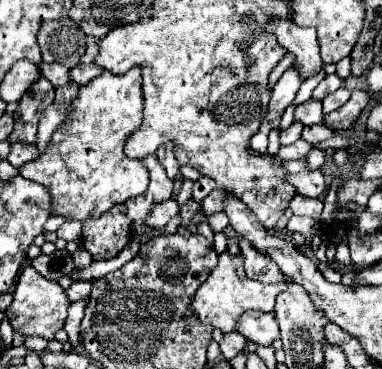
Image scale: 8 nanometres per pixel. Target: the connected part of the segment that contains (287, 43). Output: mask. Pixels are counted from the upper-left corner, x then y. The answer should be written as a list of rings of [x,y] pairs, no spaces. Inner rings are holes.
[[[272,18],[264,26],[268,34],[274,34],[278,38],[278,44],[286,48],[288,54],[292,54],[296,60],[292,66],[300,70],[302,78],[316,76],[322,70],[322,60],[320,60],[320,48],[316,40],[316,30],[312,28],[300,28],[290,20],[280,20]]]

